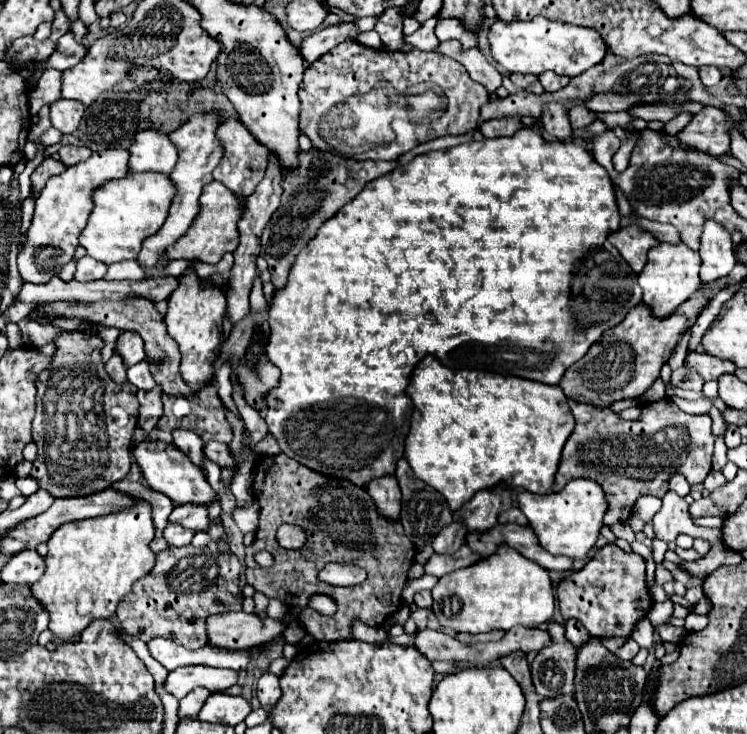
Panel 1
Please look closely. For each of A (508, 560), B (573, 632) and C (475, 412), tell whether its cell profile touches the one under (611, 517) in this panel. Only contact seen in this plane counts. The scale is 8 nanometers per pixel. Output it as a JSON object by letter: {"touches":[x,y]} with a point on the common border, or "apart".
{"A":"apart","B":"apart","C":{"touches":[565,443]}}

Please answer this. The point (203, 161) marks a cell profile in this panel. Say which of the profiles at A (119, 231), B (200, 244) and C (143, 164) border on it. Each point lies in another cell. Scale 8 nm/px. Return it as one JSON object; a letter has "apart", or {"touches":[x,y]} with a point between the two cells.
{"A":{"touches":[164,220]},"B":{"touches":[192,220]},"C":{"touches":[177,152]}}

